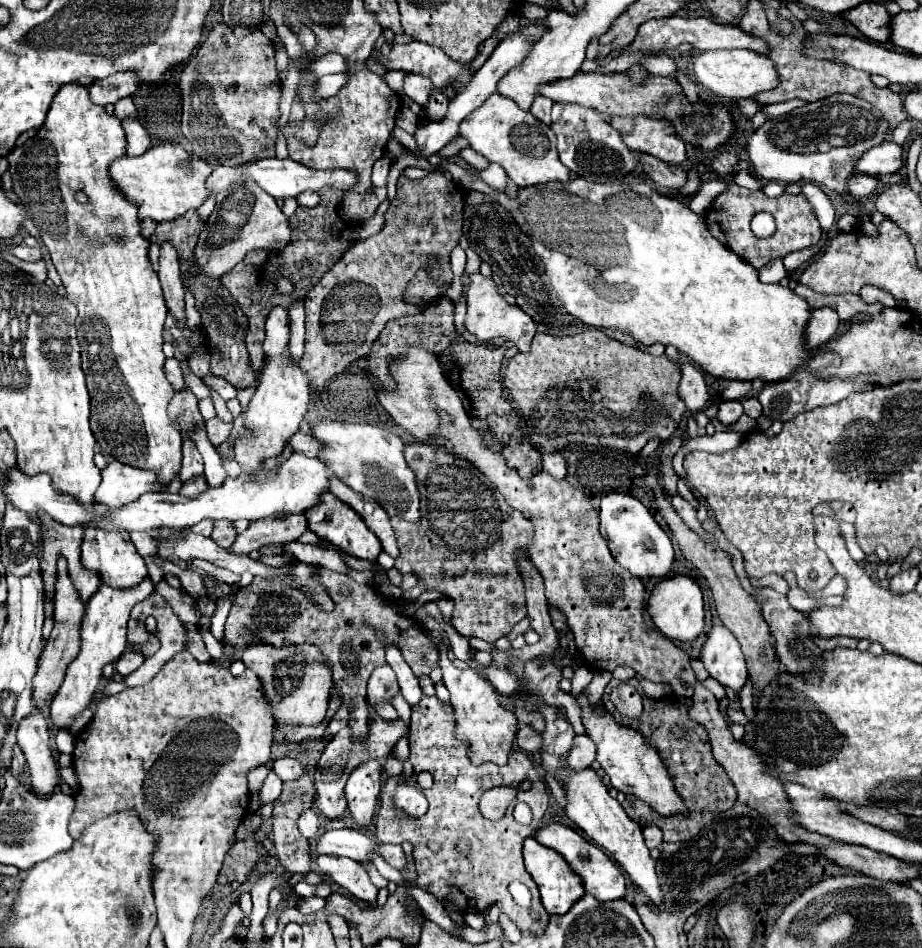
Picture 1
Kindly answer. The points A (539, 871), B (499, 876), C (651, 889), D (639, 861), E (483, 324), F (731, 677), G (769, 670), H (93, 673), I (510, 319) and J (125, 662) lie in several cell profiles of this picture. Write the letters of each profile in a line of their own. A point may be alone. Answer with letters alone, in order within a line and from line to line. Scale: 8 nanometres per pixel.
A
B
C D
E I
F
G
H
J

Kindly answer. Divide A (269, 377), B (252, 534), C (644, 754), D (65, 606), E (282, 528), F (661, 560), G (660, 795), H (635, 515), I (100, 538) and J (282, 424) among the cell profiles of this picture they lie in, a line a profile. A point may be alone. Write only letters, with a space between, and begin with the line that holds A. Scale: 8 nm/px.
A J
B E
C G
D
F H
I

